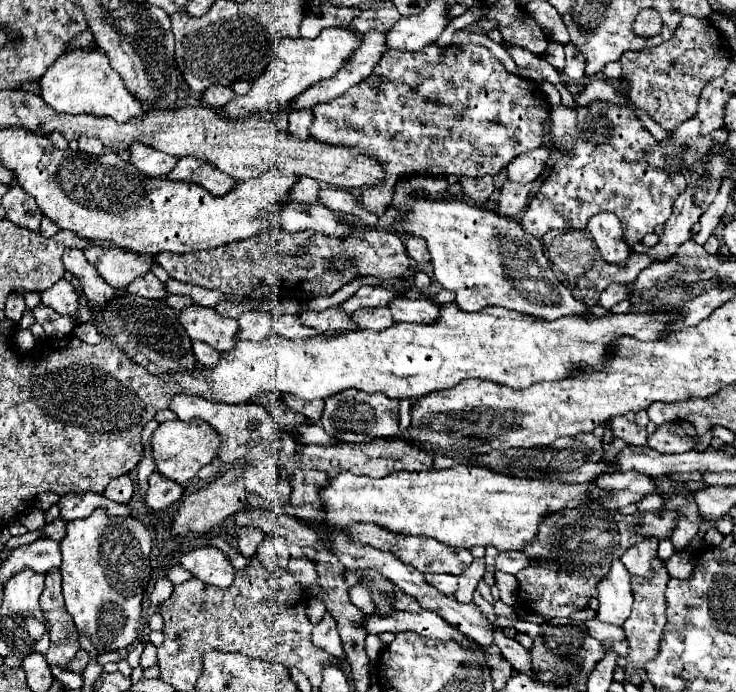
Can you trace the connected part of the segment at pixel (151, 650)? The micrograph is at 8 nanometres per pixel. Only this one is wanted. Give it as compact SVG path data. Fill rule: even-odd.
M148 642L144 646L144 652L142 652L142 658L140 658L140 666L142 668L150 668L156 664L156 646L152 642Z

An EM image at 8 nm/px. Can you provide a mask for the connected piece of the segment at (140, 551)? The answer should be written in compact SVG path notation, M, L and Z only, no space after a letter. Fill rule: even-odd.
M94 512L84 520L68 522L68 534L60 542L62 546L62 590L66 600L66 612L72 616L76 630L86 634L96 650L116 652L128 648L138 636L142 626L142 598L148 586L148 554L152 540L148 530L136 518L110 518L106 512Z

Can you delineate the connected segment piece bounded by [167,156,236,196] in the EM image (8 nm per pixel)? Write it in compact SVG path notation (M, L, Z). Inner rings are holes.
M193 156L181 158L167 175L167 178L170 180L185 180L185 176L190 176L188 182L206 188L214 196L228 194L236 184L236 180L232 176L218 170L214 164L210 164L206 160L198 160Z

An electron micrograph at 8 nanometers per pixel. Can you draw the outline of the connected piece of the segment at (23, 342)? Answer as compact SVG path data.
M16 330L14 340L16 340L16 346L18 346L22 352L30 352L30 350L34 348L34 344L36 344L36 340L34 340L34 336L32 336L30 330Z

